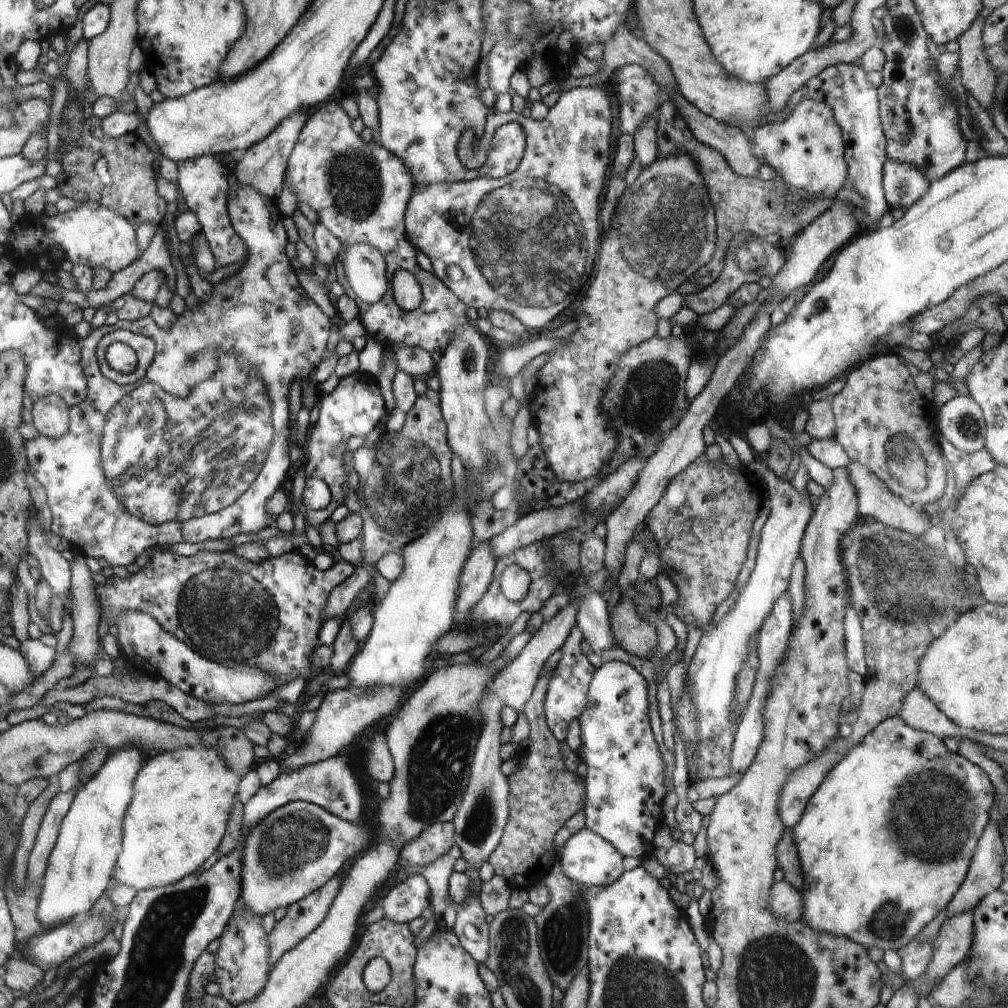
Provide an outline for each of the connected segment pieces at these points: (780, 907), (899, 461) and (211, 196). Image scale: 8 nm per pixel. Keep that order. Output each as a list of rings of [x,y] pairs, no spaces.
[[[786,879],[776,881],[771,890],[770,906],[776,916],[785,921],[800,921],[803,918],[805,900],[803,894]]]
[[[896,351],[880,352],[880,354],[864,361],[862,364],[854,367],[845,375],[845,384],[842,390],[836,394],[831,402],[831,409],[835,418],[835,434],[834,440],[842,445],[846,451],[850,461],[863,464],[870,472],[873,472],[884,484],[894,493],[899,496],[905,503],[913,506],[922,507],[926,503],[936,503],[944,494],[946,486],[946,462],[942,454],[942,449],[939,443],[940,435],[935,425],[933,405],[929,403],[920,391],[914,385],[913,376],[910,375],[906,364],[900,361],[900,356]]]
[[[202,156],[196,160],[177,162],[178,182],[188,208],[199,218],[199,230],[203,233],[215,256],[217,267],[237,263],[249,256],[248,239],[237,233],[227,212],[228,170],[214,156]]]

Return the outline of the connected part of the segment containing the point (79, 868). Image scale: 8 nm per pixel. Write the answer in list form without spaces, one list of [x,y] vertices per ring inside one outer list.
[[[126,746],[116,749],[97,773],[79,786],[62,819],[41,882],[38,917],[42,924],[54,928],[76,915],[90,913],[96,900],[106,891],[110,878],[114,877],[115,864],[123,851],[123,820],[128,805],[135,798],[135,780],[146,764],[139,750]]]

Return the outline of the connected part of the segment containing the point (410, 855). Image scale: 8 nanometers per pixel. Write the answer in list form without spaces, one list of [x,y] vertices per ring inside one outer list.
[[[438,822],[428,827],[418,839],[403,848],[399,870],[423,867],[448,854],[454,846],[454,827],[452,822]]]

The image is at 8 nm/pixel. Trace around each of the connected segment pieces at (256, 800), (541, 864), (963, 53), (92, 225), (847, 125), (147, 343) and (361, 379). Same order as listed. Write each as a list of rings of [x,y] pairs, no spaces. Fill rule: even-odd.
[[[348,752],[342,753],[323,761],[306,763],[295,769],[282,770],[273,782],[265,786],[262,785],[258,792],[249,797],[244,804],[243,838],[246,833],[249,833],[250,828],[256,826],[267,814],[294,801],[319,804],[328,812],[347,820],[349,823],[356,822],[356,820],[361,822],[361,813],[365,803],[361,787],[358,785],[358,772],[351,772],[351,762],[348,760],[350,756]]]
[[[552,671],[544,672],[536,683],[534,694],[530,702],[526,704],[526,718],[530,724],[529,738],[532,746],[526,750],[519,750],[516,758],[521,762],[519,769],[508,775],[509,788],[509,819],[501,836],[498,846],[491,852],[487,860],[492,864],[495,874],[501,876],[508,884],[516,888],[528,889],[537,881],[538,874],[547,874],[549,870],[559,862],[559,853],[554,850],[554,834],[566,824],[568,818],[572,818],[578,810],[584,808],[584,786],[580,779],[570,774],[564,768],[564,758],[560,754],[561,742],[552,736],[551,727],[547,724],[544,705],[547,698],[547,688]]]
[[[979,17],[957,40],[959,44],[958,70],[965,90],[970,92],[989,113],[997,83],[996,72],[985,55],[981,41],[985,19]]]
[[[84,201],[79,207],[51,217],[45,212],[39,215],[25,213],[22,223],[18,226],[19,234],[13,232],[13,238],[8,245],[13,252],[26,258],[29,252],[42,254],[60,246],[66,259],[74,265],[89,267],[103,266],[113,275],[123,268],[130,267],[140,255],[134,226],[120,212],[106,208],[96,201]]]
[[[836,63],[827,66],[820,74],[808,80],[803,88],[806,90],[806,94],[804,94],[802,99],[808,97],[817,101],[824,101],[832,108],[832,112],[835,113],[835,119],[842,131],[842,138],[845,146],[844,160],[847,164],[848,173],[846,187],[856,190],[860,196],[867,200],[866,205],[862,208],[866,212],[866,217],[863,222],[860,223],[860,228],[875,228],[882,215],[886,212],[890,212],[882,184],[883,166],[885,160],[889,156],[887,155],[887,140],[884,136],[882,123],[880,122],[880,110],[878,109],[880,106],[878,105],[877,89],[869,83],[867,72],[859,63]]]
[[[118,329],[103,336],[95,355],[98,357],[100,368],[105,377],[119,385],[131,385],[143,379],[144,375],[147,374],[147,370],[151,367],[155,358],[156,351],[155,340],[152,340],[150,337],[140,334],[140,332],[133,333],[124,329]],[[113,342],[127,343],[136,352],[138,366],[136,366],[136,370],[132,374],[120,374],[112,370],[106,362],[106,349]]]
[[[358,370],[353,375],[341,377],[338,385],[329,394],[320,394],[318,399],[319,418],[315,426],[309,426],[306,434],[305,454],[301,461],[308,476],[318,477],[323,480],[330,489],[332,500],[326,508],[302,511],[306,522],[318,528],[324,521],[328,521],[330,514],[342,505],[348,494],[348,478],[346,470],[338,470],[338,444],[348,442],[348,438],[357,436],[361,443],[366,434],[376,426],[376,422],[382,418],[384,412],[384,399],[378,388],[376,378],[366,374],[366,371]]]

